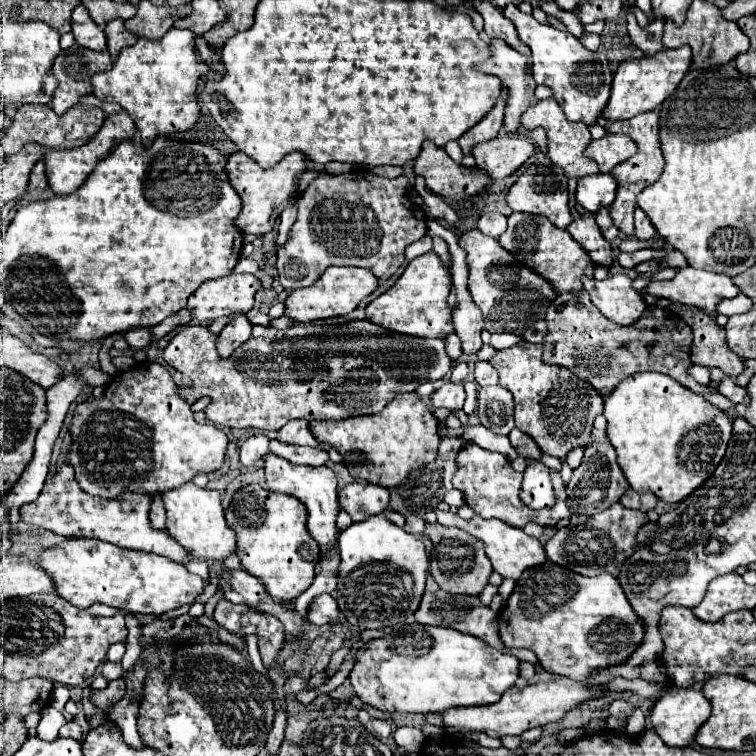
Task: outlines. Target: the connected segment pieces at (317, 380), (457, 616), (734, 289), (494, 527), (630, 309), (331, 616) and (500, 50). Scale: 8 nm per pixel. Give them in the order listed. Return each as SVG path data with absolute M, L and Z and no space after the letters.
M352 320L346 324L292 324L290 328L278 330L272 326L254 326L252 328L252 336L248 338L248 342L244 342L242 346L238 346L234 350L234 354L230 358L222 358L218 356L218 350L214 348L214 334L208 332L204 326L186 326L182 328L164 348L164 360L166 364L174 366L178 372L182 372L184 376L188 376L192 380L192 390L180 388L182 396L186 396L186 400L192 404L202 396L210 396L212 402L206 406L206 418L212 420L218 426L228 426L228 428L260 428L260 430L280 430L290 418L304 418L304 420L342 420L342 418L350 418L350 416L360 416L360 414L378 414L396 394L400 392L414 392L422 382L428 380L438 380L446 376L446 350L444 350L444 342L442 340L422 340L422 338L414 338L414 336L404 336L404 334L396 334L390 330L384 330L380 334L370 334L370 332L360 332L360 326L378 326L372 324L370 320Z
M444 590L438 592L424 592L422 606L416 610L416 622L430 624L430 626L446 626L454 628L466 634L474 634L476 638L484 640L486 644L502 650L502 640L498 634L498 614L490 610L490 606L484 606L478 596L468 594L444 594Z
M686 266L680 268L672 280L650 282L646 292L658 298L670 298L680 304L690 304L714 314L716 306L724 298L738 296L740 288L734 284L734 278L728 274Z
M434 510L436 516L438 516L438 522L442 526L456 526L456 528L462 528L466 530L468 534L474 534L476 538L480 538L484 542L484 548L486 548L486 556L490 558L494 570L498 574L502 574L504 578L514 578L518 580L522 576L522 572L526 568L532 568L532 566L538 566L542 562L546 562L546 552L540 544L538 538L534 536L528 536L522 528L516 528L516 526L510 526L502 520L486 520L482 516L474 516L472 520L462 520L458 514L452 514L450 510L444 512L444 510Z
M610 274L604 280L584 278L584 288L588 290L592 304L618 324L636 322L646 308L642 294L632 288L632 278L628 274Z
M320 594L314 598L314 606L310 606L312 624L336 624L340 620L340 610L336 600L330 594Z
M492 40L490 46L490 60L484 64L478 64L476 68L486 74L494 74L502 80L502 84L508 88L508 100L506 100L506 116L504 116L504 128L506 132L516 132L520 126L520 116L524 110L534 106L538 100L534 96L536 82L526 68L528 58L524 58L520 52L506 46L502 40Z

